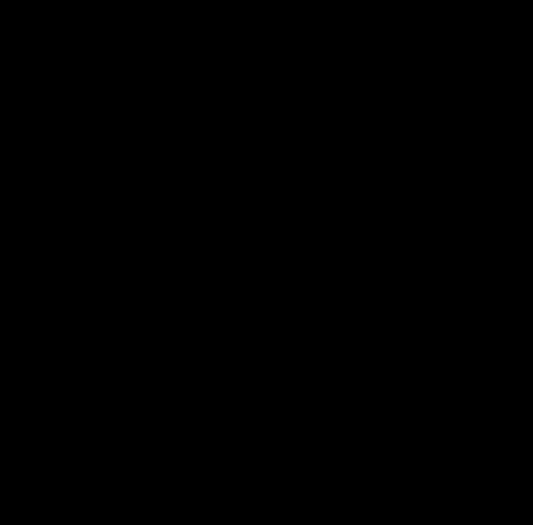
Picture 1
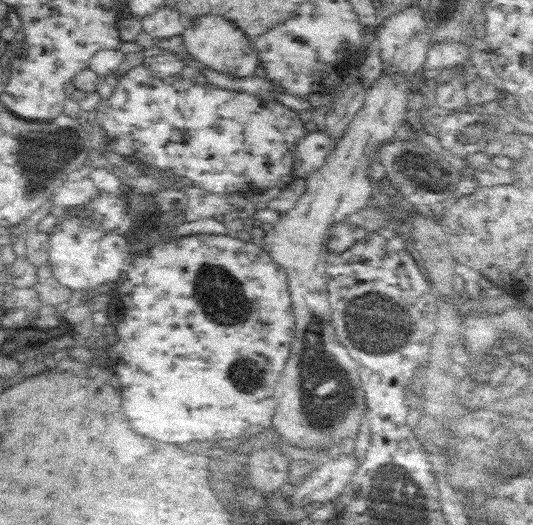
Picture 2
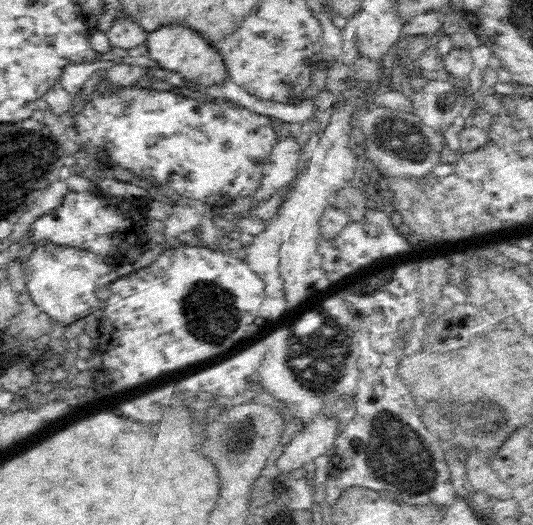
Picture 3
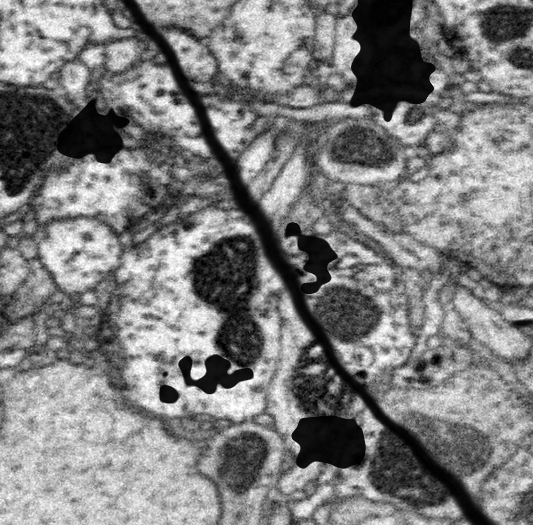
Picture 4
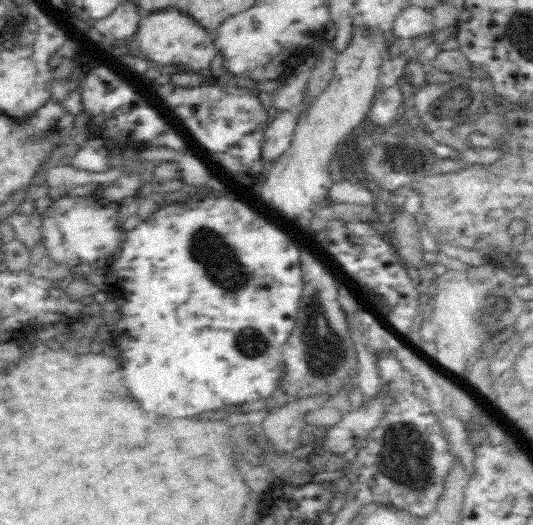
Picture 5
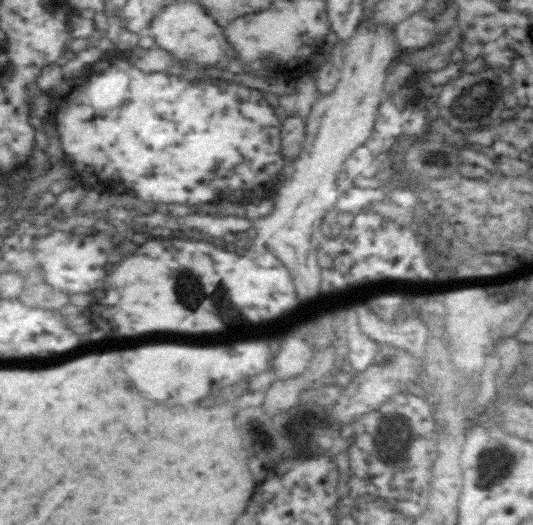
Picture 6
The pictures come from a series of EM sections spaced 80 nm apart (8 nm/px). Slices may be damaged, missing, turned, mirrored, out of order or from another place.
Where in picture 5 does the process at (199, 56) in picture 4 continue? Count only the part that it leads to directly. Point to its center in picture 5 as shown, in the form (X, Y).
(167, 38)

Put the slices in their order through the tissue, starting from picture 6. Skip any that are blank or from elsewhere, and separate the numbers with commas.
6, 5, 2, 3, 4

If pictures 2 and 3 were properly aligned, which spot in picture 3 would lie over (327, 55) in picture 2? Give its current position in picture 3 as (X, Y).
(295, 53)

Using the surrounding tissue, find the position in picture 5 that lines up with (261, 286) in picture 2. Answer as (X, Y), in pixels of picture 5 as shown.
(262, 247)

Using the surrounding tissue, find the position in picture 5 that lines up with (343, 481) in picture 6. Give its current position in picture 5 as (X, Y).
(351, 495)

